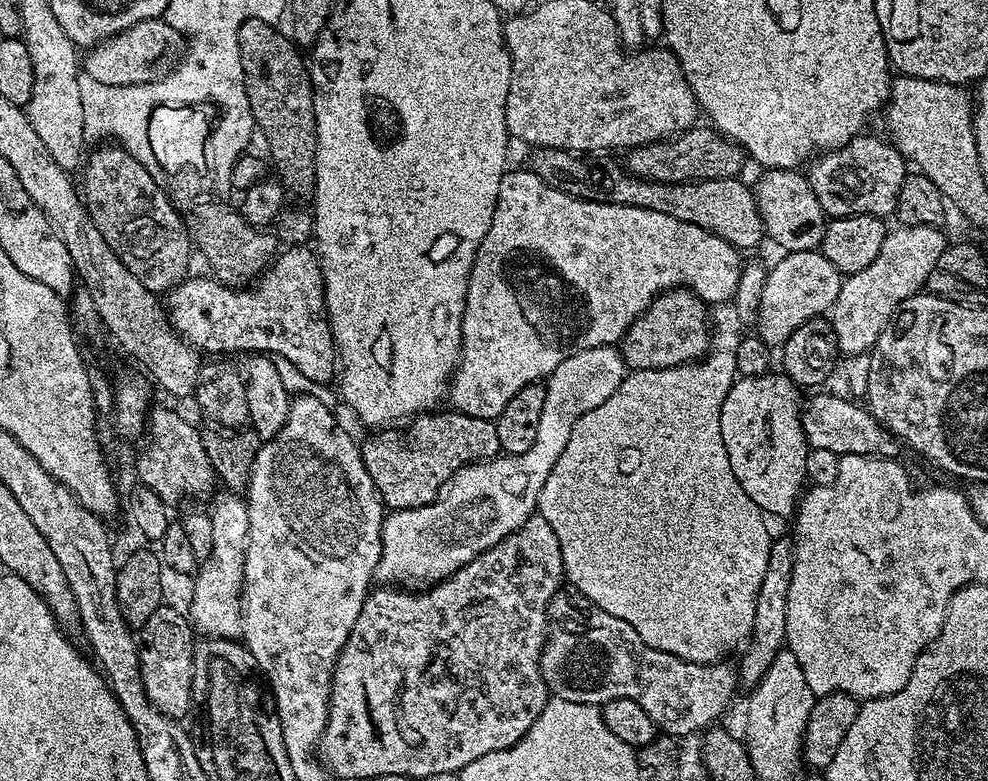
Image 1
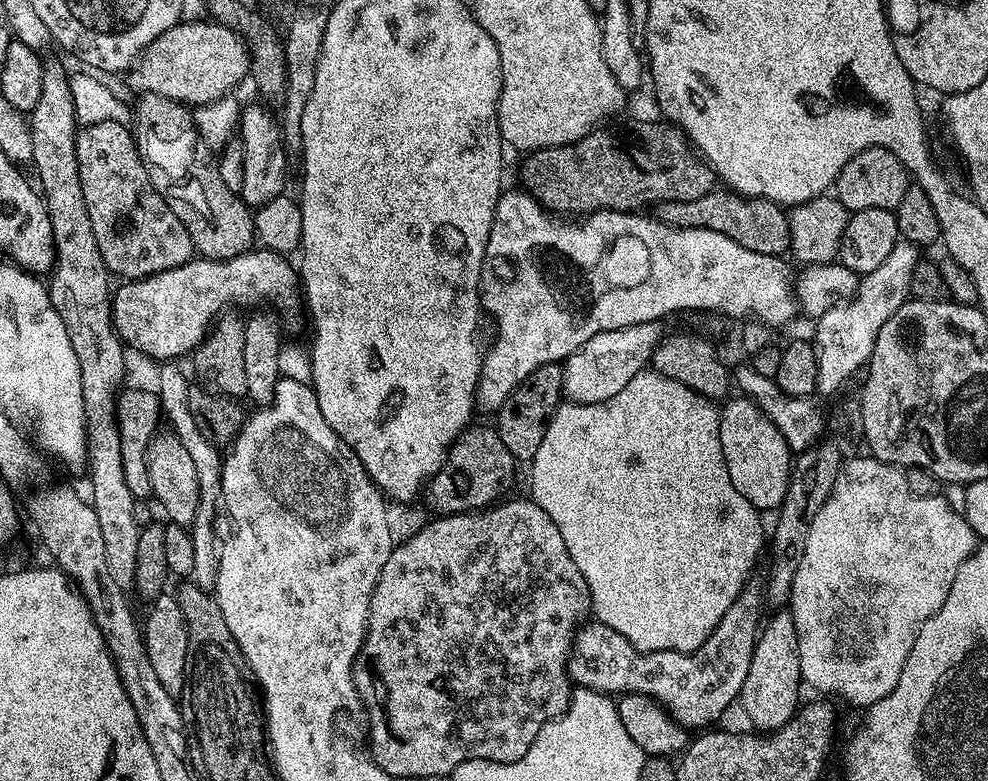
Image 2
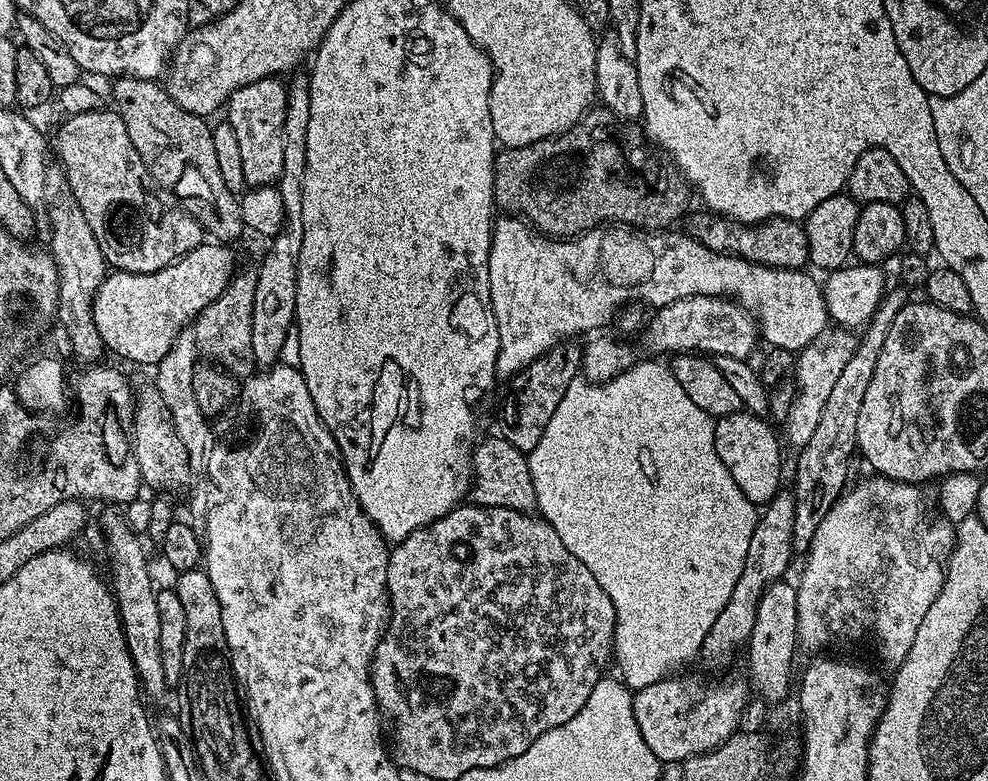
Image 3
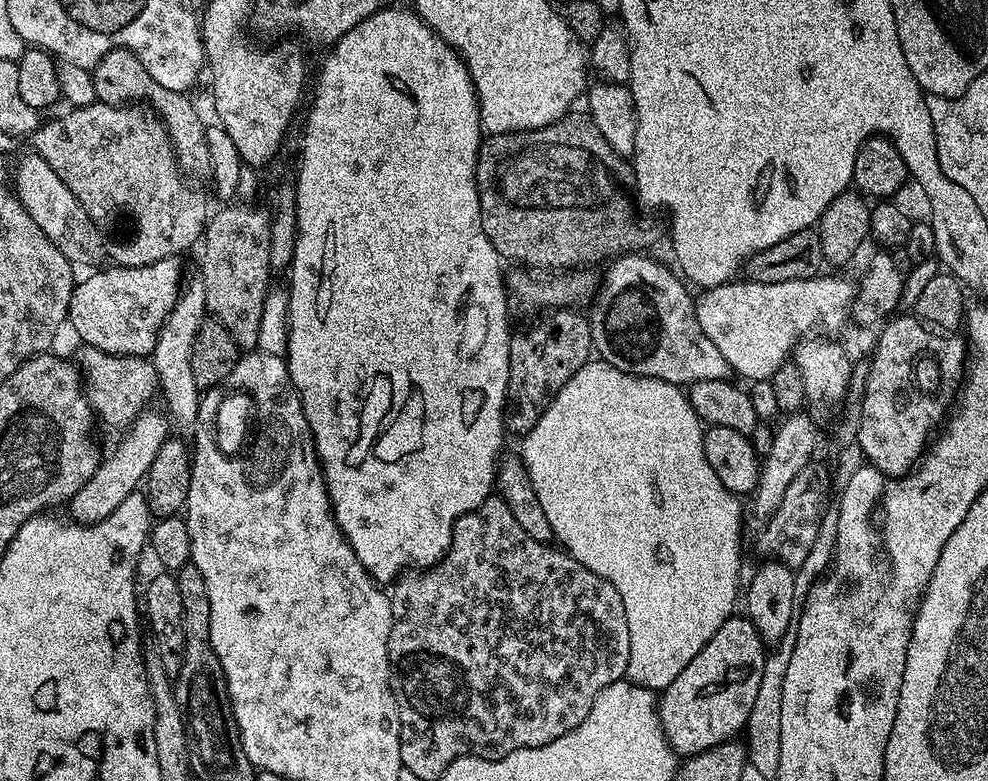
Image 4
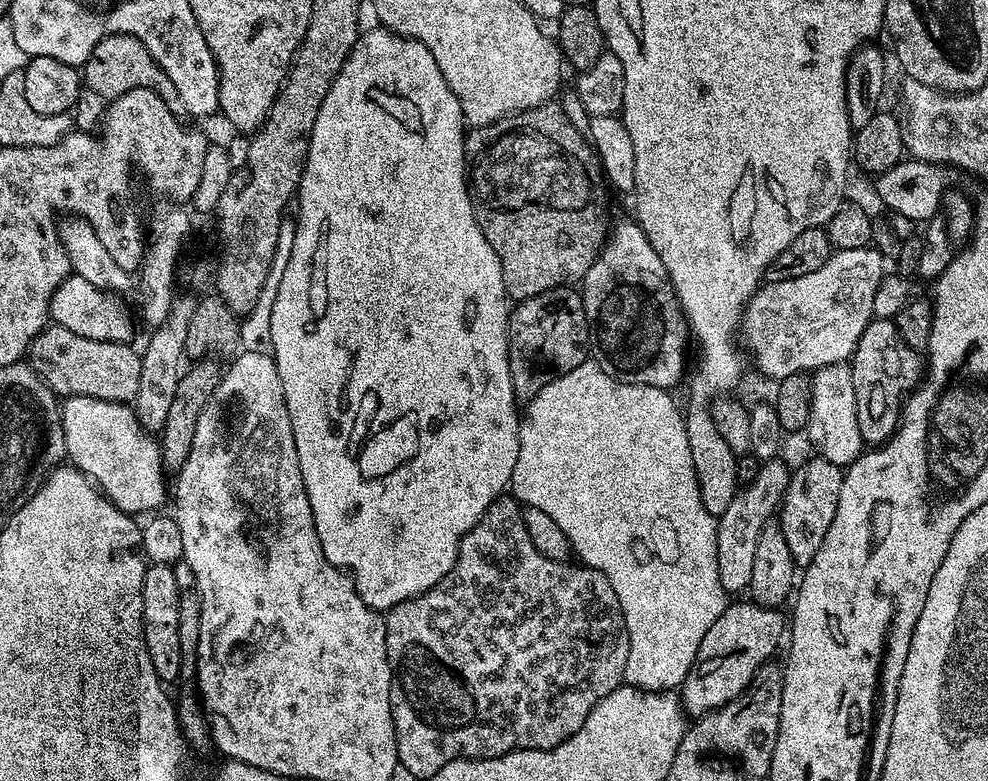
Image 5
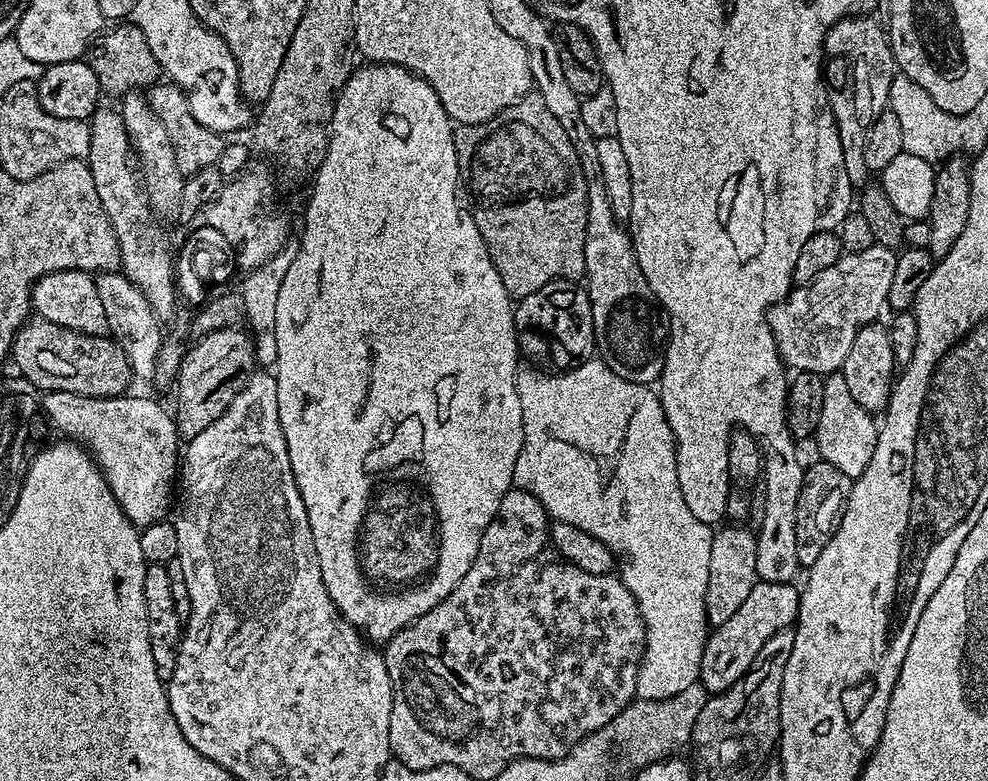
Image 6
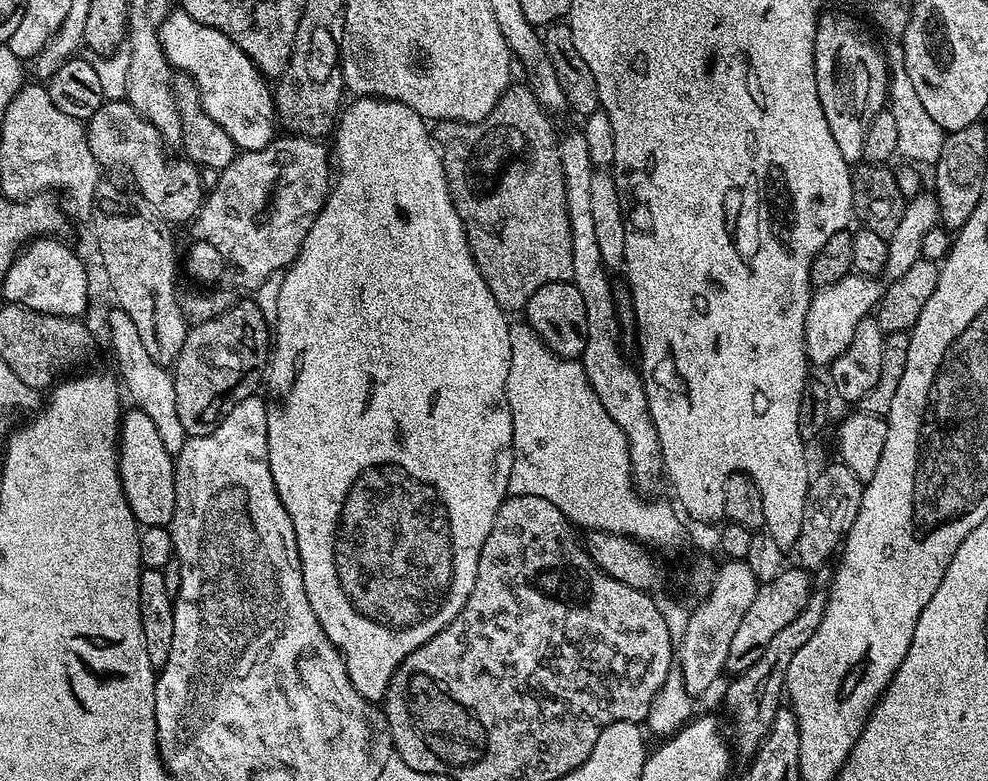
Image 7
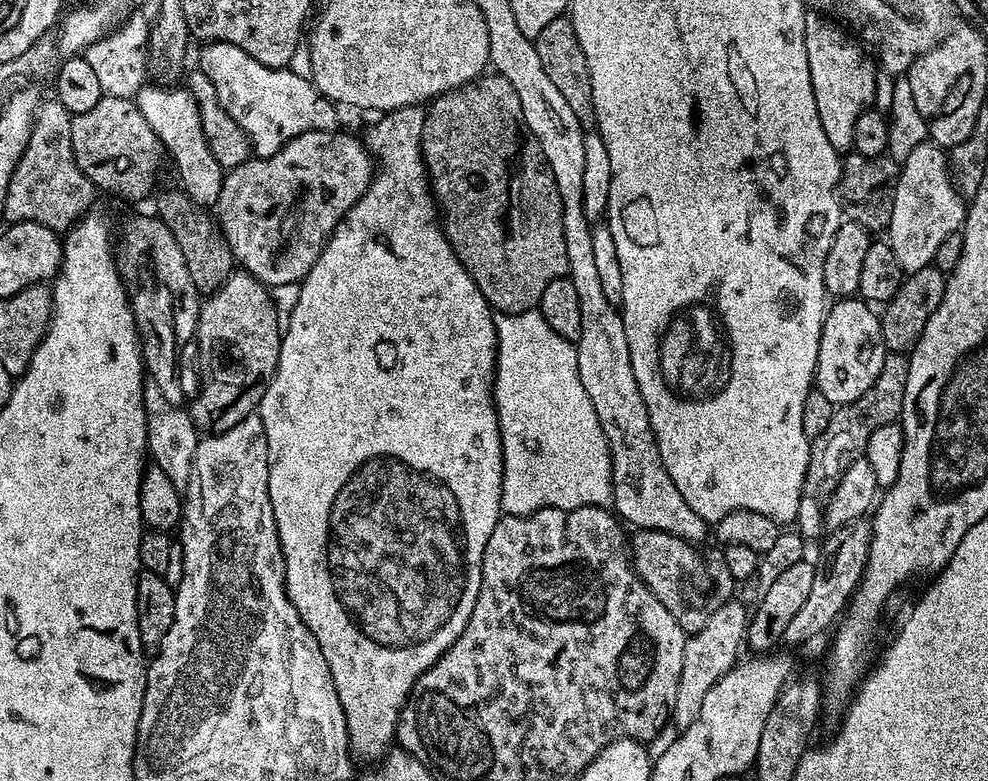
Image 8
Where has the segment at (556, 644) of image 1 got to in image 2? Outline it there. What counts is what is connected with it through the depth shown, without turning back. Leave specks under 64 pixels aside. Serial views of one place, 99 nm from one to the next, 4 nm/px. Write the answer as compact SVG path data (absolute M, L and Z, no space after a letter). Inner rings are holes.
M755 582L745 584L706 642L702 642L700 648L691 650L673 650L663 646L655 650L641 650L618 634L618 630L599 622L589 623L581 627L573 639L568 679L573 685L580 687L581 684L592 692L633 692L649 696L664 705L669 716L681 728L707 729L715 725L712 723L731 704L737 703L746 674L750 674L750 658L762 627L760 611L765 608L764 588Z

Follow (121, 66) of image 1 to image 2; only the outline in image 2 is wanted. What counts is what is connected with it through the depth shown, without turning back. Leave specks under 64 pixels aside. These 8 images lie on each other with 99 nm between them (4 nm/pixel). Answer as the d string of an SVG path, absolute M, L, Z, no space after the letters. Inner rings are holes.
M192 18L187 22L181 22L170 30L158 34L158 38L150 42L150 46L140 53L138 59L126 72L128 84L136 91L136 94L153 92L171 100L178 100L185 106L193 106L192 104L207 106L223 99L231 93L228 91L243 76L245 79L249 75L249 52L245 37L235 27L205 20L204 18Z

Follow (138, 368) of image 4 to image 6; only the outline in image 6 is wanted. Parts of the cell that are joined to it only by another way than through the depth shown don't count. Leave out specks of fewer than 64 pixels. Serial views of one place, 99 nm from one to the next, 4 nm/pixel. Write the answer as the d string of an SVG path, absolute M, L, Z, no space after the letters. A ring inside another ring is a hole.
M39 318L25 319L16 329L10 360L16 363L15 371L44 394L73 391L88 396L118 396L133 375L126 354L115 340L108 336L88 336Z

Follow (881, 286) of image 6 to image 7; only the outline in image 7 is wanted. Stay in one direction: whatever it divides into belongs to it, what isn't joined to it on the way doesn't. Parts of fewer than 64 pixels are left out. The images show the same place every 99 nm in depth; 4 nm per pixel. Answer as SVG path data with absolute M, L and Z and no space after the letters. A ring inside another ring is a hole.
M860 274L856 280L856 296L844 296L839 288L839 283L828 282L825 288L820 288L811 293L808 302L808 319L804 329L804 347L808 353L808 359L813 365L831 365L833 360L839 358L850 346L854 338L854 330L867 319L877 307L882 295L880 286L873 281L873 277Z

